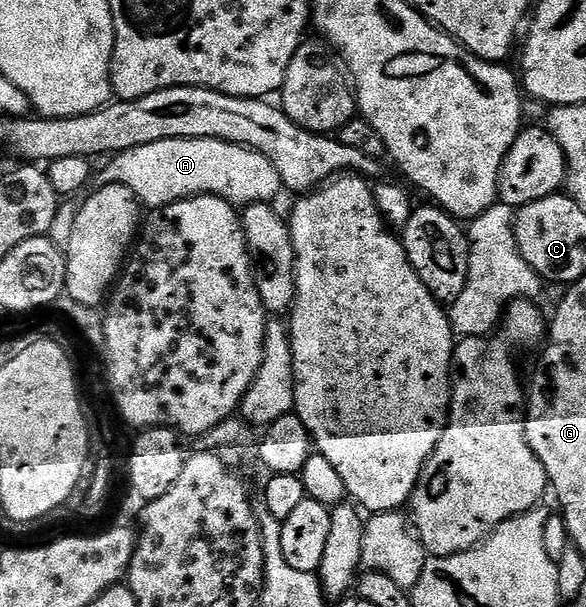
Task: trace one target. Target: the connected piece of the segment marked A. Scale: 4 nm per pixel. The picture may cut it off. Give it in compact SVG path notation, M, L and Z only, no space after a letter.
M167 139L159 143L147 143L143 147L128 149L116 154L110 165L98 168L91 181L94 186L122 185L130 189L142 206L156 211L165 206L182 201L184 197L200 197L202 193L211 193L225 201L233 202L234 206L244 207L254 205L256 201L266 203L276 202L277 192L282 192L283 186L275 167L261 153L253 149L244 149L241 145L232 145L226 141L215 139Z

